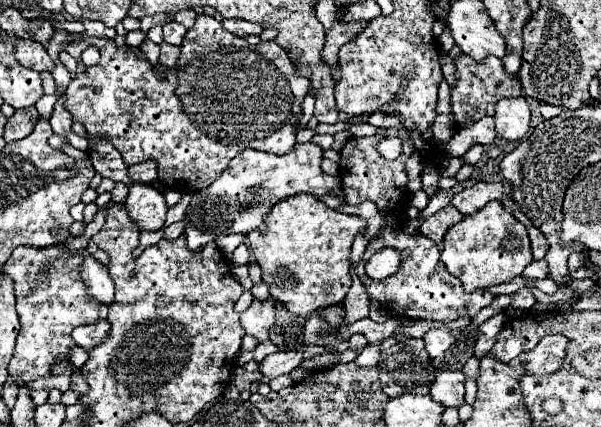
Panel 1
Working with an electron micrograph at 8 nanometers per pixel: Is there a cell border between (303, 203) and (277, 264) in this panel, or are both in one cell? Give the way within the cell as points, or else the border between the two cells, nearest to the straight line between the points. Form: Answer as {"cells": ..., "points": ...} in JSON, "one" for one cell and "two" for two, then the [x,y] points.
{"cells":"one","points":[[284,232]]}

